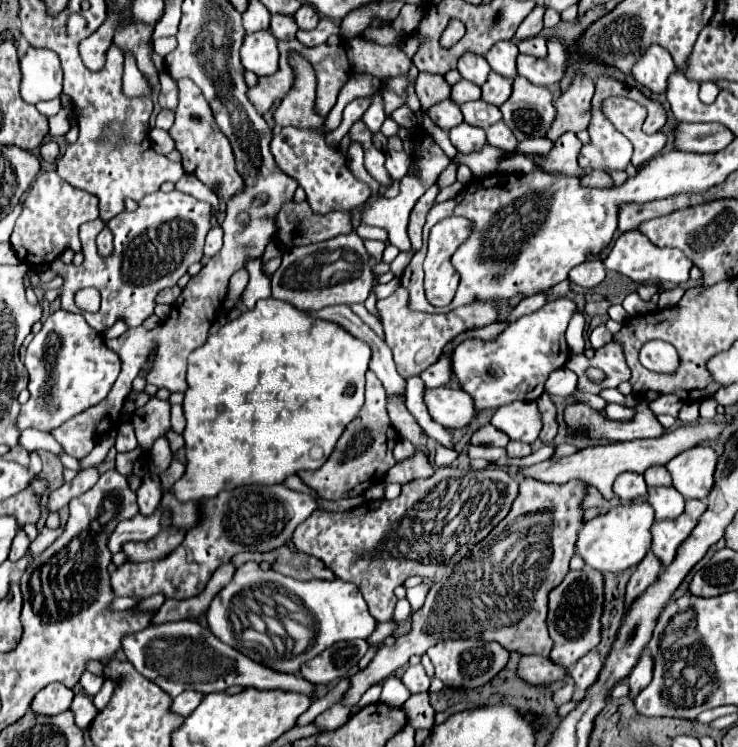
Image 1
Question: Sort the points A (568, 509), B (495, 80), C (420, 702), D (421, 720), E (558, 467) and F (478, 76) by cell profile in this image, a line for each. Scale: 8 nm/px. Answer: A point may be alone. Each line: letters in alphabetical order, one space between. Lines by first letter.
A
B
C D
E
F

